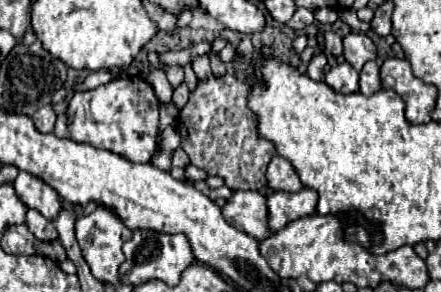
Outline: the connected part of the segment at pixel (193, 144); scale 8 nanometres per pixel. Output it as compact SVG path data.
M225 74L223 78L211 76L209 80L199 82L197 88L191 92L189 102L179 112L177 130L181 134L181 148L189 154L193 166L205 170L209 176L221 176L227 188L263 190L267 186L265 170L275 154L275 146L257 134L257 120L255 114L247 108L247 96L249 96L249 84L237 80L233 74Z

